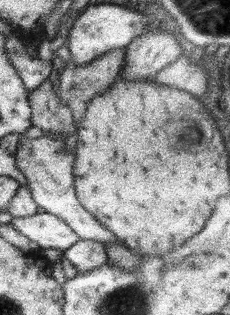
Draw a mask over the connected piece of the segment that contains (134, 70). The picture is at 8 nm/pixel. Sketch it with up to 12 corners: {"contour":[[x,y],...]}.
{"contour":[[151,27],[126,47],[118,79],[150,80],[182,53]]}

